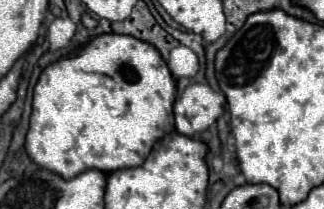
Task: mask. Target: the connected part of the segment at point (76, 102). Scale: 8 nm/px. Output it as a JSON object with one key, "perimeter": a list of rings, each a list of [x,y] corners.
{"perimeter":[[[105,33],[93,37],[89,43],[85,43],[77,53],[61,57],[59,61],[51,63],[49,67],[43,69],[35,89],[33,89],[33,113],[31,113],[31,125],[25,137],[25,151],[31,157],[33,163],[37,163],[41,169],[47,169],[51,173],[57,173],[63,179],[71,179],[85,169],[99,169],[103,173],[111,173],[115,169],[125,169],[125,167],[135,167],[141,165],[143,159],[151,153],[153,145],[173,129],[173,99],[175,99],[175,79],[171,71],[167,69],[165,61],[161,59],[159,51],[153,45],[147,45],[145,41],[139,41],[129,35],[117,35],[117,33]]]}

